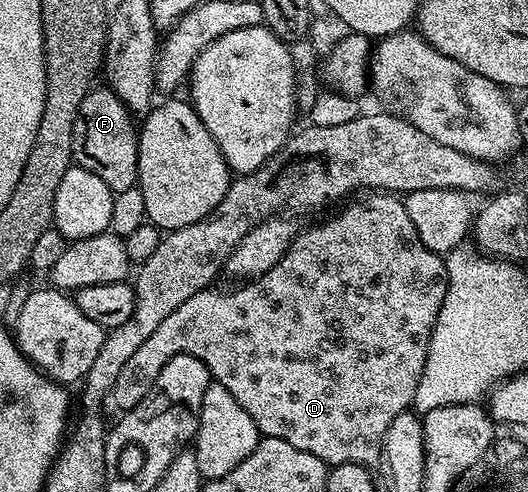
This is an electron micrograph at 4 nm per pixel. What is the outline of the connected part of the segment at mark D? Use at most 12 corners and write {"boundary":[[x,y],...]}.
{"boundary":[[365,195],[262,277],[171,311],[121,411],[186,353],[261,437],[376,466],[448,282]]}

